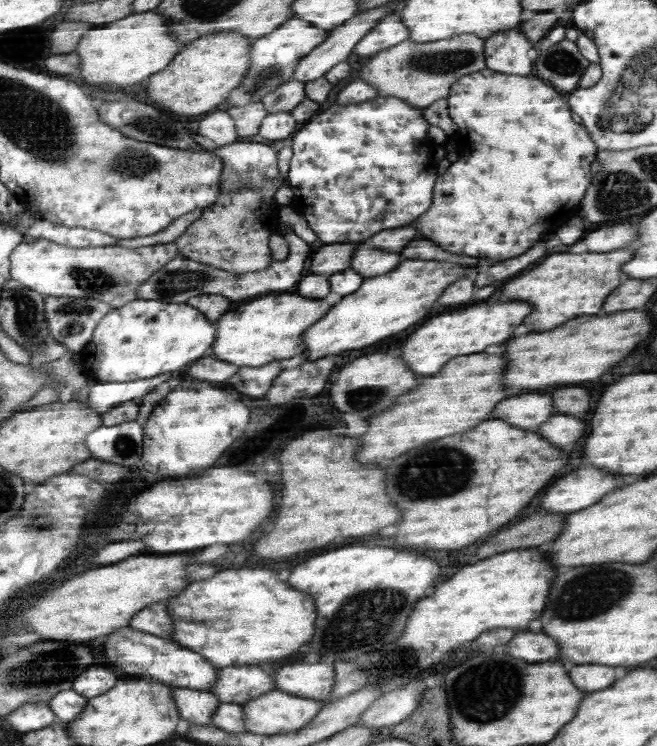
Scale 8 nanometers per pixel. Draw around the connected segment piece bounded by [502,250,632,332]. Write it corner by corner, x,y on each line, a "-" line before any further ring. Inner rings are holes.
614,250
604,254
552,254
532,272
522,274
520,278
510,280
502,286
502,296
508,300
524,300
536,308
532,312
532,320
528,320
528,330
544,332
560,326
562,322
576,316
592,316
602,310
602,304
612,288
622,282
620,266
632,260
632,254
626,250

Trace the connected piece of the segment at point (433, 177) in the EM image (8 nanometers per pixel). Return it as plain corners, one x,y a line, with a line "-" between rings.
378,95
374,100
358,104
340,105
335,102
327,110
317,113
312,119
301,124
290,138
292,139
294,155
291,158
291,170
285,174
287,184
292,188
298,207
305,213
304,218
306,218
310,228
326,245
368,243
371,236
379,234
380,231
412,225
416,219
426,214
426,210
430,210
431,204
434,202
435,183
438,182
439,176
436,174
436,168
432,162
432,154
438,148
438,144
434,144
428,138
428,120
423,116
423,109
414,108
405,100
400,100
395,96

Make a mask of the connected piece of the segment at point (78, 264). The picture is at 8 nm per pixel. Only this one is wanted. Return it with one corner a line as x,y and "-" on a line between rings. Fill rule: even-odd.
24,235
23,242
11,254
11,279
20,281
26,288
42,294
45,298
92,298
111,304
115,309
138,299
138,288
141,284
151,279
157,270
166,267
178,255
179,247
174,242
137,248
125,248
119,245
74,248
45,238

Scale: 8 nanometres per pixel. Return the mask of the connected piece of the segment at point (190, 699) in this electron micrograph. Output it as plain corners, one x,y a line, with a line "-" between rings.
175,687
176,705
184,720
198,725
213,724
220,700
210,691

